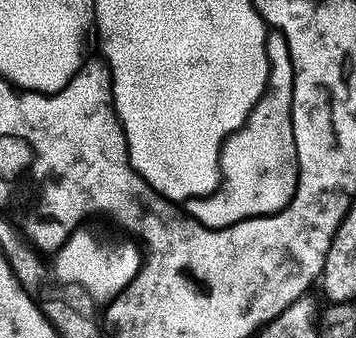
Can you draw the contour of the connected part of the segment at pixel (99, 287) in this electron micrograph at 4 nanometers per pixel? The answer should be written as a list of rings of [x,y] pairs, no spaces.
[[[86,227],[75,230],[54,252],[51,268],[54,280],[81,287],[86,295],[100,305],[120,294],[135,279],[143,264],[143,251],[131,241],[103,241]]]

